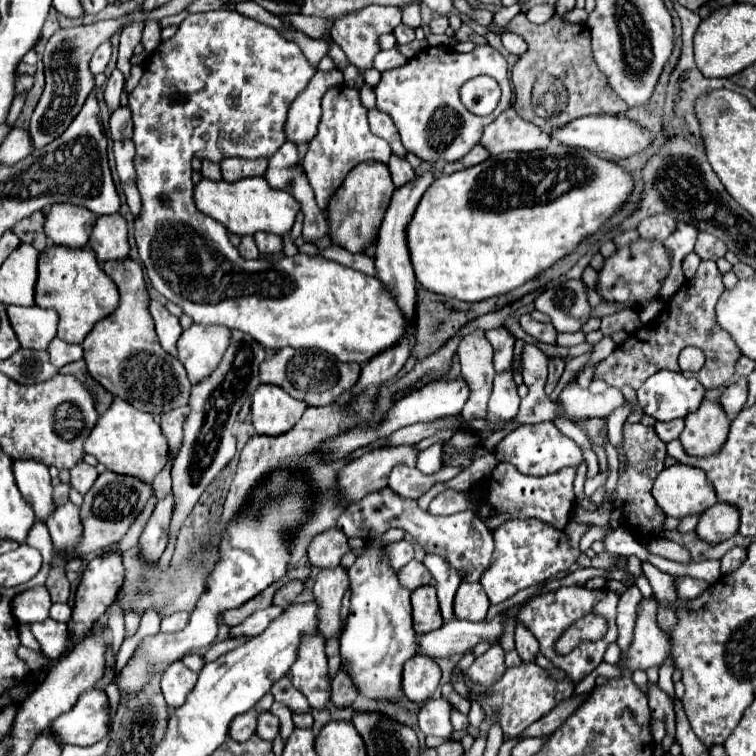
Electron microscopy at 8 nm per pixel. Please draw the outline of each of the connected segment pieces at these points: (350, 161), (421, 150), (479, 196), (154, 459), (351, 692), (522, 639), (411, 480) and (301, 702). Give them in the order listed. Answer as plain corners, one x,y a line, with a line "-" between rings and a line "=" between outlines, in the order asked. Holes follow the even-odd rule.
346,85
332,87
322,97
322,119
316,137
312,137
312,141
308,143
308,151
304,157
304,171
308,175
310,187
314,189
316,203
320,205
320,209
326,209
328,199
340,187
352,167
372,159
386,163
392,153
390,145
384,139
370,133
366,111
368,109
360,103
358,89
=
480,45
470,53
458,53
450,47
426,47
404,65
384,71
374,91
378,97
378,109
392,117
406,151
418,155
426,163
462,159
474,145
478,145
484,127
508,109
512,99
506,59
490,45
-
478,75
494,77
502,87
498,107
486,117
472,115
458,95
460,85
=
560,143
528,153
502,153
480,165
442,175
426,189
408,223
406,241
416,281
436,295
458,301
474,303
504,295
572,253
584,237
592,235
622,207
632,185
632,175
614,161
=
114,399
110,409
98,419
92,429
88,441
84,443
86,453
94,455
98,463
102,463
108,471
116,471
120,475
136,477
144,483
152,483
154,477
164,469
168,461
168,445
166,437
156,423
154,415
148,415
122,399
=
344,663
338,669
336,677
332,679
332,705
336,707
350,707
356,705
356,687
348,681
348,673
344,673
=
524,625
516,627
516,651
520,653
524,663
534,661
534,655
538,653
536,637
532,637
532,633
528,633
528,629
524,629
=
396,465
388,477
388,487
402,497
420,499
434,483
448,481
462,470
462,467
446,466
434,474
424,475
416,467
=
284,675
280,681
276,681
270,689
270,693
274,695
276,701
284,703
292,713
308,713
310,705
304,697
300,697
300,693
294,689
294,685
290,683
290,677

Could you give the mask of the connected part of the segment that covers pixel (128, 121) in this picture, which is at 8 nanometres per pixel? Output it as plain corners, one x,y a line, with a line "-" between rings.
122,107
116,109
110,117
110,133
112,139
124,139
124,137
132,137
132,117
130,117
130,109

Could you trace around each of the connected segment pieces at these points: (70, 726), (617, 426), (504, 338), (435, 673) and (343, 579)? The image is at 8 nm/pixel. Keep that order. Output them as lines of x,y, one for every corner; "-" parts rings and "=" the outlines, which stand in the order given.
100,689
80,695
78,703
50,725
60,745
88,747
108,733
108,697
=
624,401
624,405
620,405
620,409
616,409
616,413
608,415
608,435
610,435
610,443
614,447
618,447
622,443
622,425
628,419
628,415
632,413
632,405
628,401
=
504,327
486,331
486,337
494,347
494,369
506,371
512,365
512,351
514,351
516,339
=
418,655
410,657
408,663
404,663
402,691
406,699
414,703
428,701
434,695
438,683
440,683
440,667
432,657
=
344,567
324,569
314,583
314,597
320,603
320,629
322,637
340,633
340,601
348,589
348,571

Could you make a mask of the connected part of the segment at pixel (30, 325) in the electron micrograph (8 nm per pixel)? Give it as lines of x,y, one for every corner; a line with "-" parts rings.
8,305
8,317
24,349
48,349
56,337
58,317
54,309

